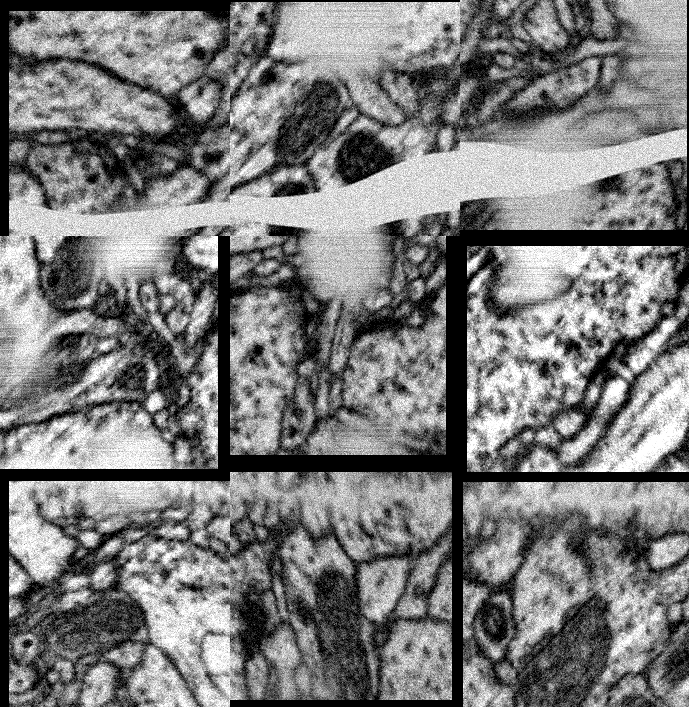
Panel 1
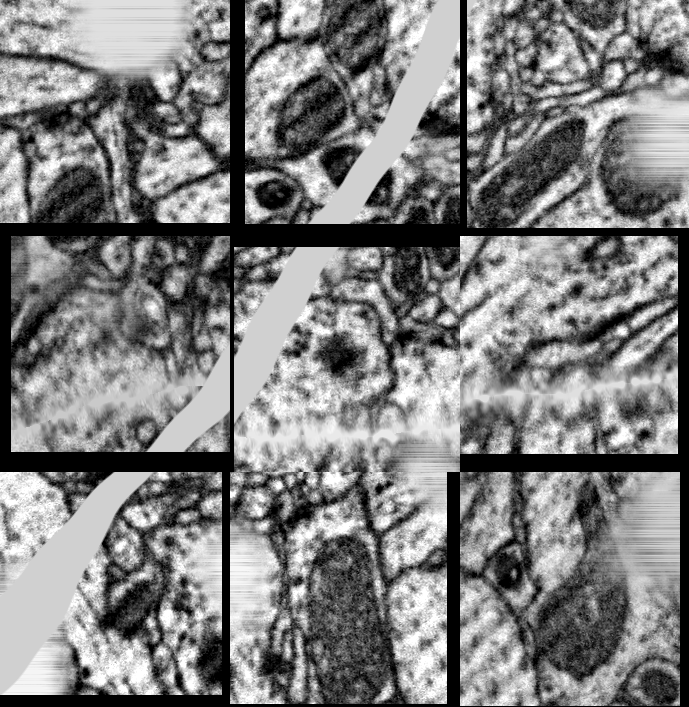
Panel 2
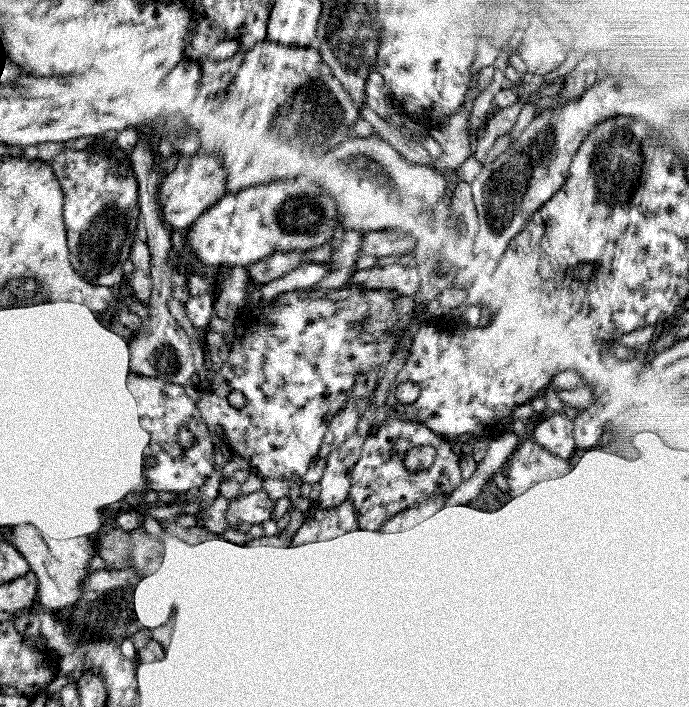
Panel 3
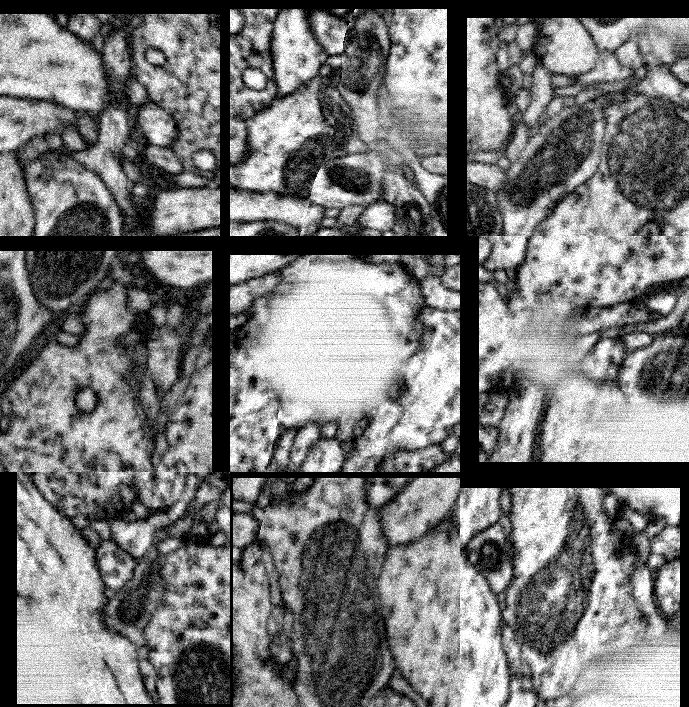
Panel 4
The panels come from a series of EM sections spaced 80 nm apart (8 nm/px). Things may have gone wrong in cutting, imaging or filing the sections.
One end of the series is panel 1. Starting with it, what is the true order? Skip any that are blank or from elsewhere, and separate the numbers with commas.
1, 3, 2, 4

